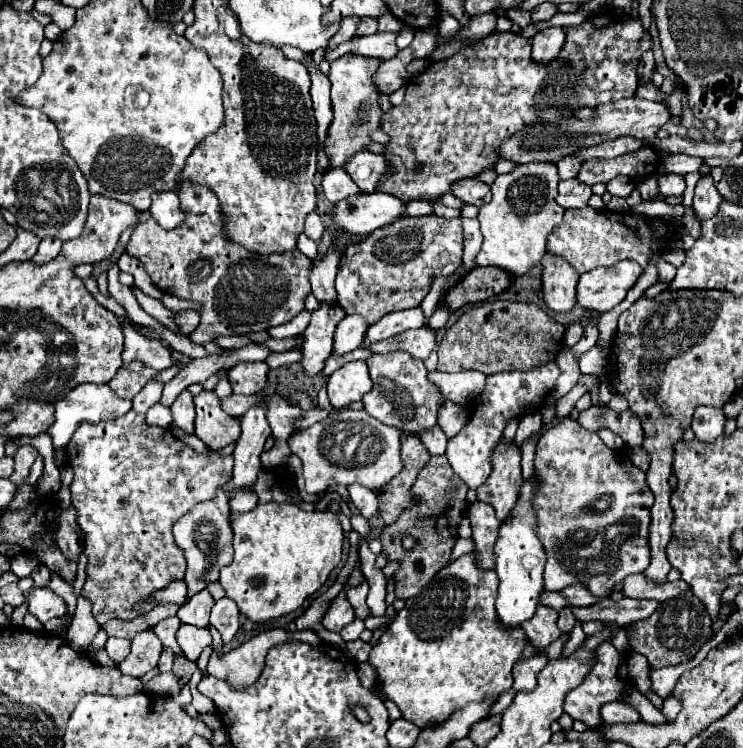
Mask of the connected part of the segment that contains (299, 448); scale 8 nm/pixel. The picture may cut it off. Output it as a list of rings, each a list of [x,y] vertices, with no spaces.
[[[347,410],[331,414],[305,430],[297,430],[289,438],[289,446],[303,462],[307,494],[319,494],[337,484],[361,484],[369,490],[377,490],[401,472],[399,436],[401,432],[397,428],[385,426],[365,410]]]

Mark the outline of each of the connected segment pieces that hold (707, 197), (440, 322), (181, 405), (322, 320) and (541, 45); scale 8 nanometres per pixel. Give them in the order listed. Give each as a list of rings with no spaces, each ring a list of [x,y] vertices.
[[[709,174],[701,176],[697,182],[697,188],[695,188],[695,198],[693,198],[693,208],[699,216],[699,220],[707,220],[707,218],[715,216],[721,200],[723,198],[715,188],[713,178]]]
[[[439,302],[439,306],[437,306],[437,310],[435,310],[435,314],[429,318],[429,326],[433,328],[433,330],[439,330],[441,326],[445,326],[445,322],[447,322],[447,318],[449,318],[449,312],[441,306],[441,302]]]
[[[183,390],[181,396],[177,396],[177,400],[171,406],[173,412],[173,428],[183,430],[187,434],[193,434],[193,420],[195,420],[195,408],[193,408],[193,396]]]
[[[321,304],[319,310],[311,312],[311,324],[305,330],[305,346],[301,346],[301,366],[305,376],[315,378],[325,360],[333,352],[333,332],[335,326],[343,320],[345,312],[339,306]]]
[[[559,26],[545,28],[533,38],[533,60],[549,62],[553,60],[565,42],[565,32]]]

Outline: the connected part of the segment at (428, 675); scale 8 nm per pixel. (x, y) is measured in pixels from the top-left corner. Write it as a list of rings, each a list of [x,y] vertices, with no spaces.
[[[463,554],[437,572],[433,582],[429,582],[419,596],[405,602],[387,632],[383,632],[379,642],[371,648],[369,664],[377,670],[379,686],[385,696],[399,706],[403,718],[425,728],[425,724],[447,720],[455,710],[465,708],[471,702],[483,702],[487,698],[497,700],[513,684],[513,666],[539,652],[521,626],[503,626],[499,622],[495,610],[497,586],[499,578],[495,570],[481,570],[477,566],[477,554]]]

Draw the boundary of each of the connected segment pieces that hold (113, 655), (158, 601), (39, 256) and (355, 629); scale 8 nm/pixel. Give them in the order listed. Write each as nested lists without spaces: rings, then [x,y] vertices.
[[[109,638],[107,644],[105,644],[105,652],[109,654],[109,658],[111,658],[115,664],[119,664],[121,660],[127,658],[129,646],[131,646],[129,640],[123,640],[123,638]]]
[[[185,580],[171,582],[163,590],[157,590],[153,594],[151,602],[155,606],[161,606],[161,604],[179,604],[179,606],[183,606],[187,602],[187,584],[185,584]]]
[[[47,238],[45,242],[39,244],[39,250],[37,250],[37,254],[31,258],[31,262],[33,262],[33,264],[51,262],[51,260],[61,252],[61,244],[63,244],[63,242],[53,242],[51,238]]]
[[[355,618],[351,624],[347,624],[347,626],[341,630],[341,638],[343,638],[345,642],[357,640],[357,638],[359,638],[359,634],[361,634],[363,630],[365,630],[365,626],[363,626],[363,620]]]

